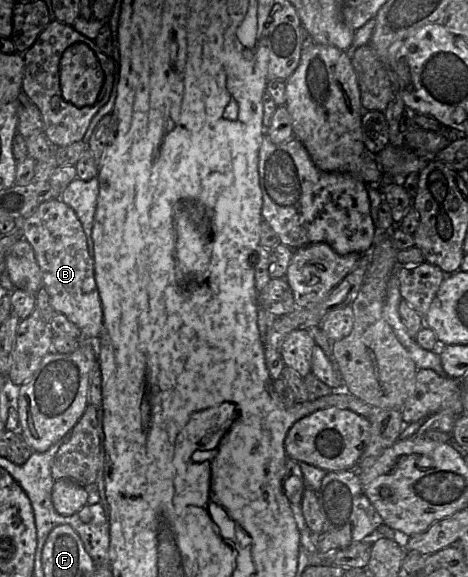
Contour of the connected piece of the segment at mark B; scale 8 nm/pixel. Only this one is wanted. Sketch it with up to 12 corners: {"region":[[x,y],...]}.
{"region":[[60,198],[18,221],[55,312],[103,332],[94,260]]}

